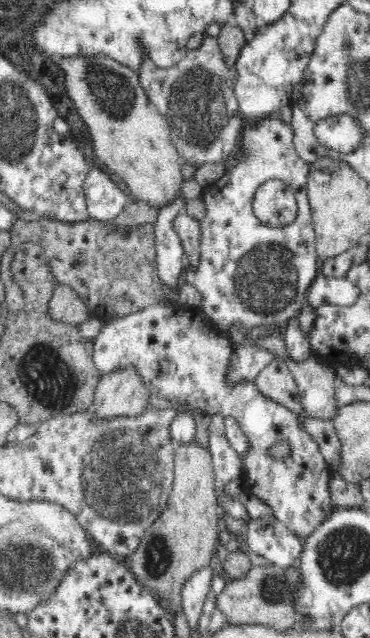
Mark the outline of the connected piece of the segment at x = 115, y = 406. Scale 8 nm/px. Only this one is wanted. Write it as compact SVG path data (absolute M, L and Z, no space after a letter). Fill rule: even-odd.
M125 367L100 377L87 411L95 419L135 417L146 411L149 396L139 371Z

